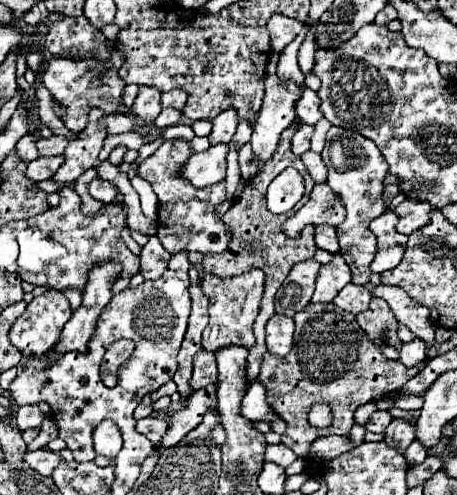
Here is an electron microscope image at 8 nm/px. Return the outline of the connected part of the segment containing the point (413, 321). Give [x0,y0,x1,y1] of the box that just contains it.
[373,285,435,351]

